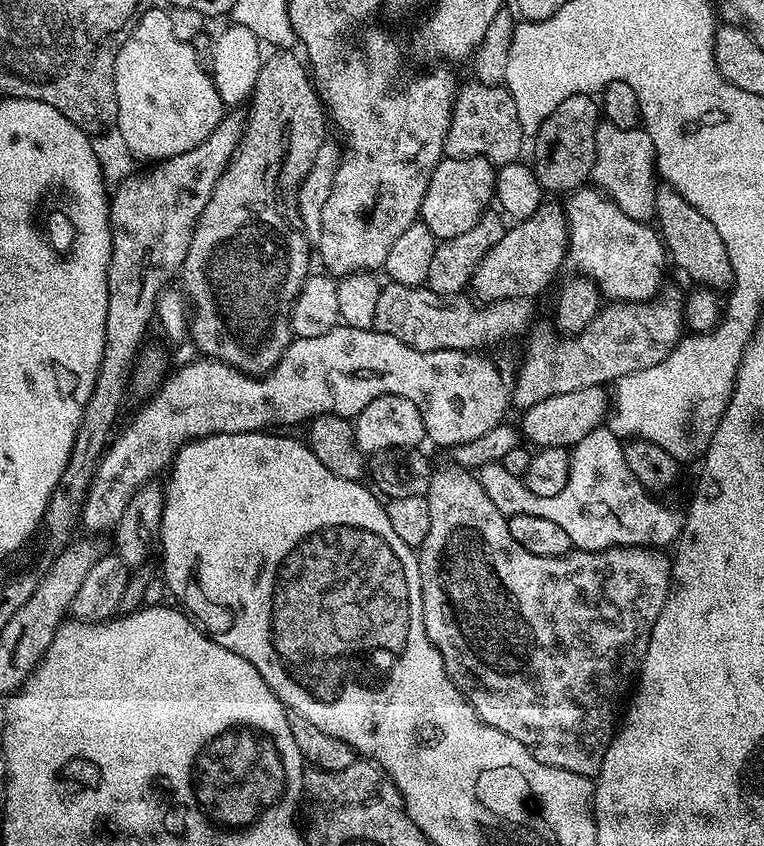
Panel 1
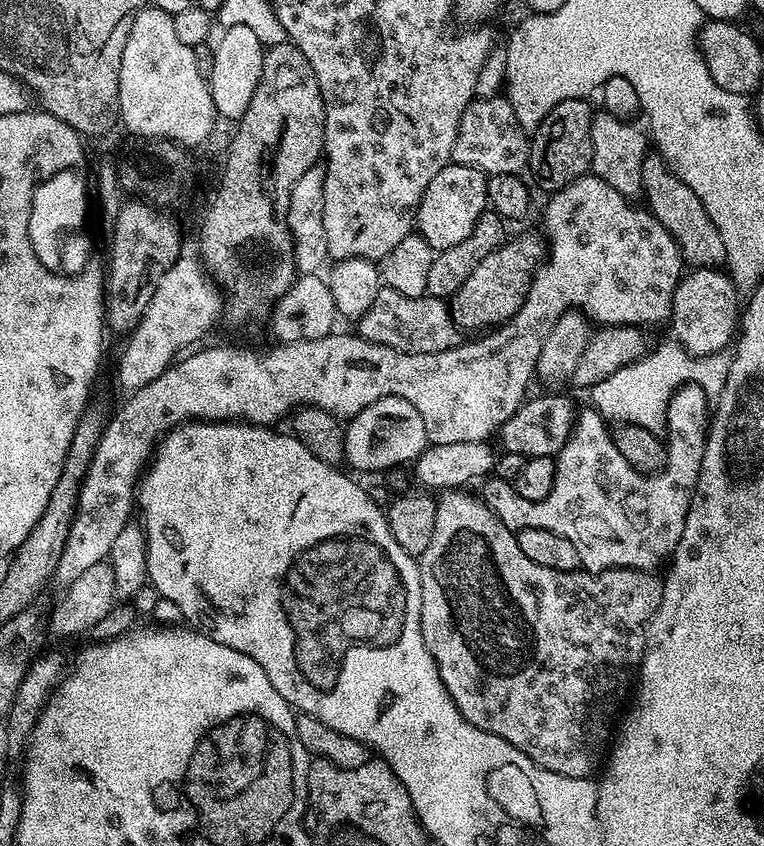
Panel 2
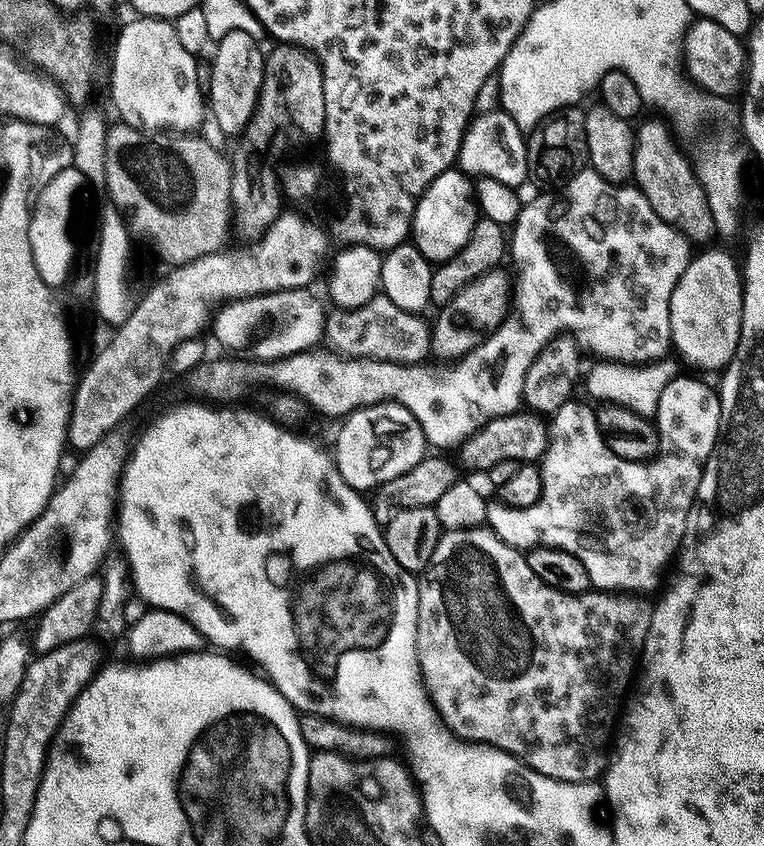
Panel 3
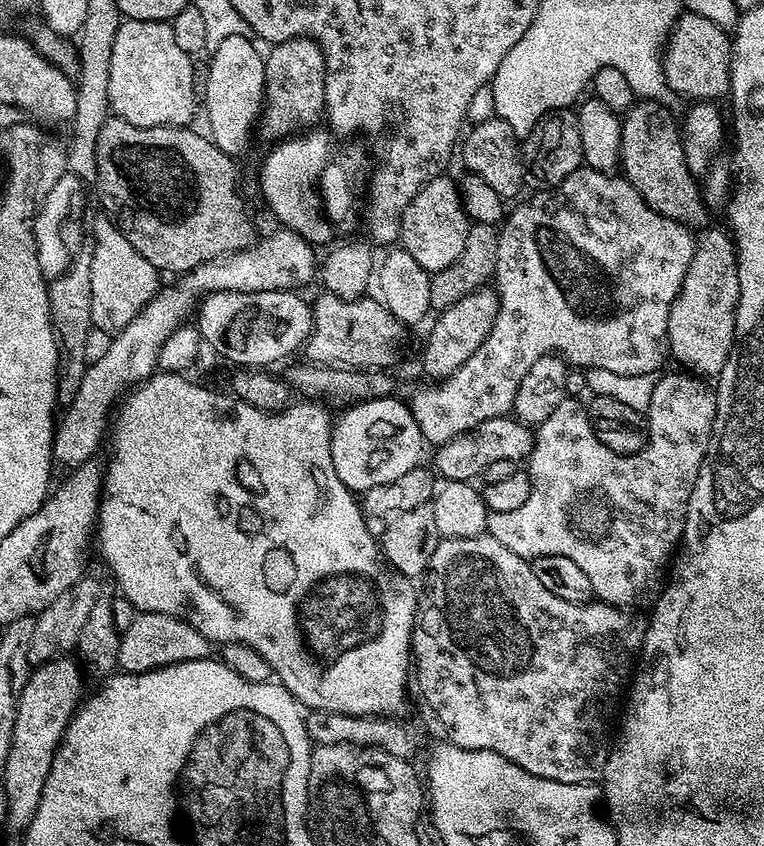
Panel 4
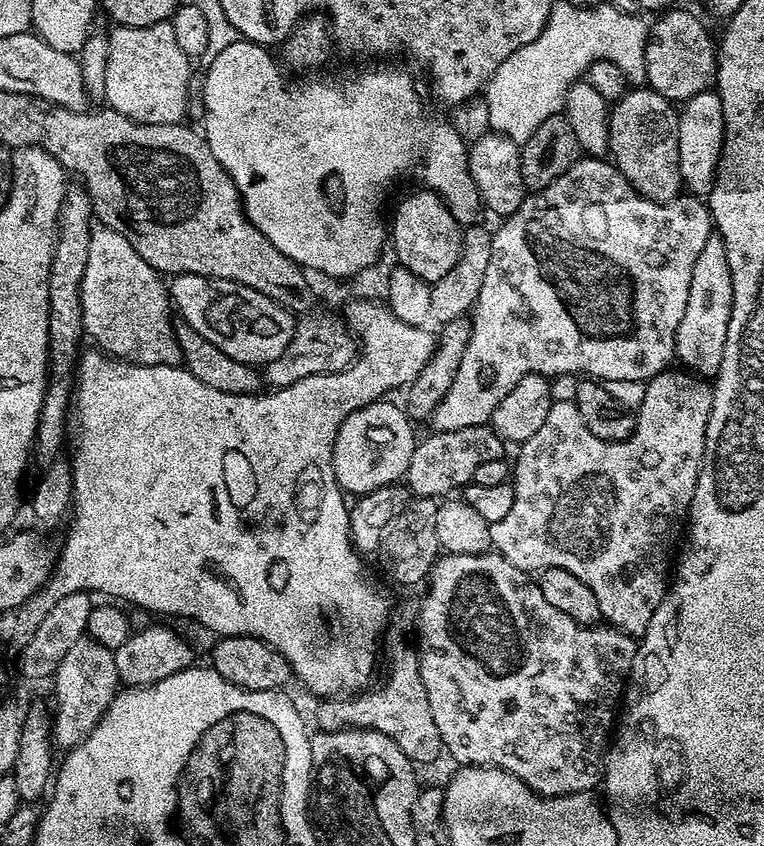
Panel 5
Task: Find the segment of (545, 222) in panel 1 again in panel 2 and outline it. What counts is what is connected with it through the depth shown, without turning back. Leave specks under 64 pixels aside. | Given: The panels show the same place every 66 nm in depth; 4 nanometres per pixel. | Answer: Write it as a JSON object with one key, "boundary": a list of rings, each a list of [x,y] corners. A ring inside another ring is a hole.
{"boundary":[[[530,234],[514,239],[511,237],[478,262],[473,273],[466,278],[466,282],[450,300],[452,323],[457,329],[464,331],[465,328],[468,332],[474,331],[475,328],[488,330],[515,316],[516,311],[520,309],[522,302],[528,296],[535,272],[546,256],[545,243],[541,237],[538,238]]]}

